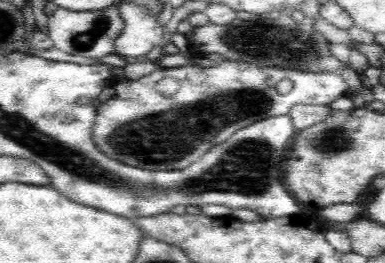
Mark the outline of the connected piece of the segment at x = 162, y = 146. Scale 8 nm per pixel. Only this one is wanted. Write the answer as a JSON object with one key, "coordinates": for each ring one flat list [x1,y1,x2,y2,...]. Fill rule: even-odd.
{"coordinates":[[223,60,222,63,213,64,211,67,203,67,195,64,187,64,183,67,172,67,172,68,157,68,153,73,149,75,140,77,139,79,133,80,119,80,117,81,117,93,111,101,107,103,101,103,101,109,96,111,95,109,95,121,92,122,91,135,92,140,95,142,95,146,104,154,107,155,110,159,115,161,120,161,124,165,140,168,146,171,172,171,172,170,181,170,186,169,189,165,192,165,193,162,199,160,205,153,208,153,213,146,220,145,232,137,235,131,243,129,244,126,251,125,255,121,261,121,261,119,267,119,270,117,277,117,277,115,288,115,291,107,293,105,305,105,305,103,312,103,313,105,327,105,330,106,335,99,339,99,341,95,348,95,348,85,347,82,343,79,343,76,339,72,304,72,301,70,285,69,285,68,276,68,273,66,261,66,255,65,253,63,245,61,233,61,233,60],[165,77,175,77,179,81,179,91,171,97,165,97,163,93,159,93,155,87,161,79],[281,81,291,81,293,87,289,89,288,93,284,95,277,91,277,85]]}

